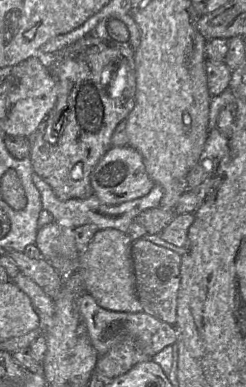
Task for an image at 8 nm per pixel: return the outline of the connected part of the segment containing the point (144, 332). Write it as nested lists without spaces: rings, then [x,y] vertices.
[[[88,293],[77,297],[81,321],[86,324],[88,335],[99,356],[105,355],[114,345],[125,339],[133,339],[142,352],[155,356],[167,346],[176,343],[176,330],[173,325],[160,321],[141,311],[137,313],[111,311],[102,308]]]

